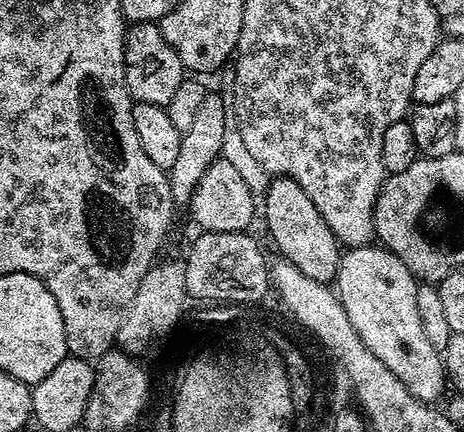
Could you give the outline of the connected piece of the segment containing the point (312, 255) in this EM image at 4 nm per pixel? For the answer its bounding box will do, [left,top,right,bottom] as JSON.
[261,176,341,281]

